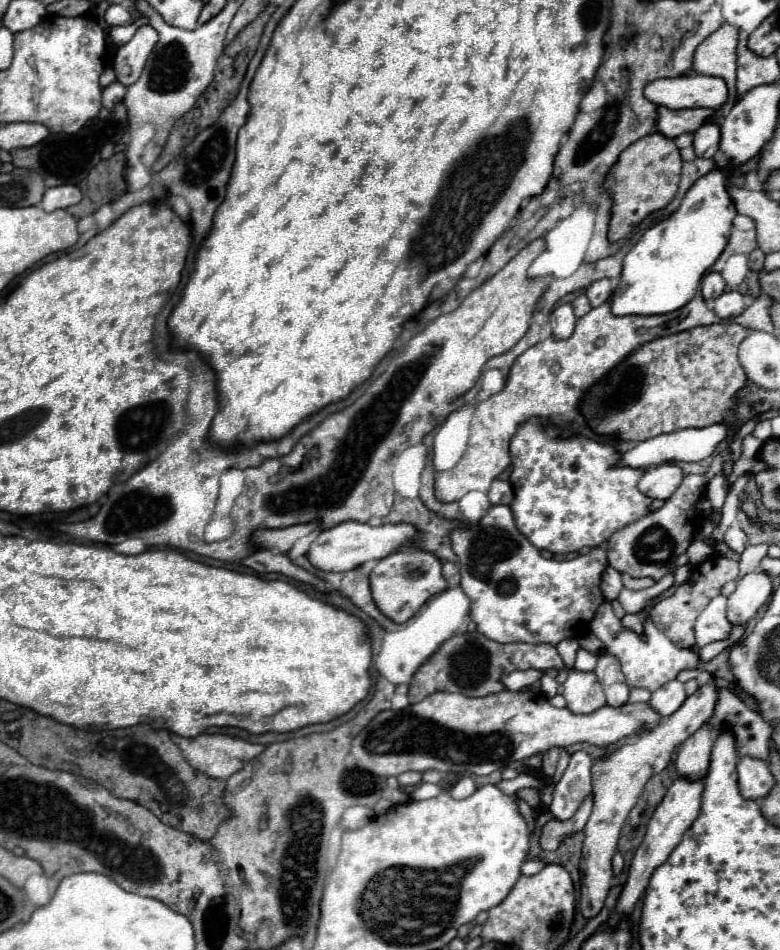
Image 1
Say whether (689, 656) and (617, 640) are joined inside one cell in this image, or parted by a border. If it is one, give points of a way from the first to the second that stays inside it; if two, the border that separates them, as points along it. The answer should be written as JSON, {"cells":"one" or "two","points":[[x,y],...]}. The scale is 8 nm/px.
{"cells":"one","points":[[651,657]]}

